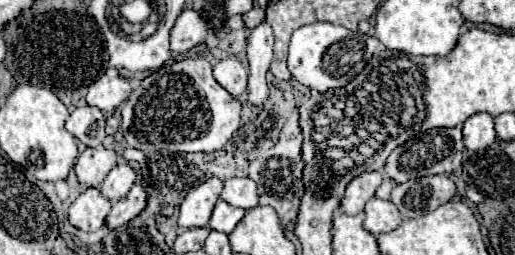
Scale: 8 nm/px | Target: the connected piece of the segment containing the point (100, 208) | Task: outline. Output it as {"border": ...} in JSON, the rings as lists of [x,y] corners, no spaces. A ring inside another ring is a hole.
{"border":[[[86,188],[70,206],[68,216],[76,228],[84,232],[92,232],[102,228],[108,212],[110,212],[110,200],[102,196],[98,188]]]}

